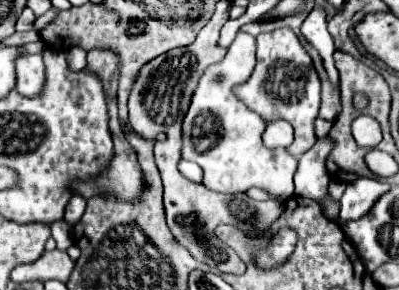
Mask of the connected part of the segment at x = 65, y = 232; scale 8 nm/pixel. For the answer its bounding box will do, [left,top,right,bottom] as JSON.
[51,219,73,250]

